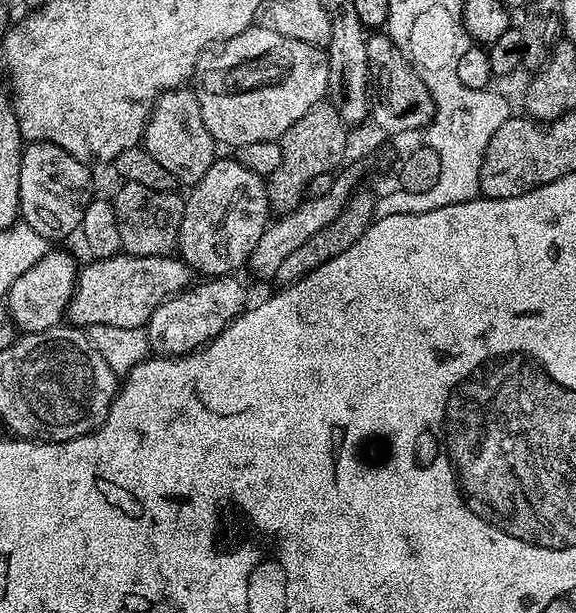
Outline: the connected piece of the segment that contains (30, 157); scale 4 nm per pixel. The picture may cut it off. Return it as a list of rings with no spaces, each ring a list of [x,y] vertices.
[[[31,142],[22,149],[19,164],[20,221],[48,240],[76,235],[81,228],[83,212],[95,197],[93,174],[86,163],[75,160],[50,142]]]

